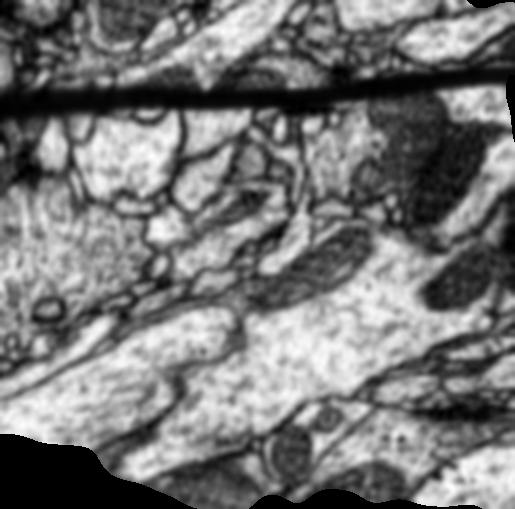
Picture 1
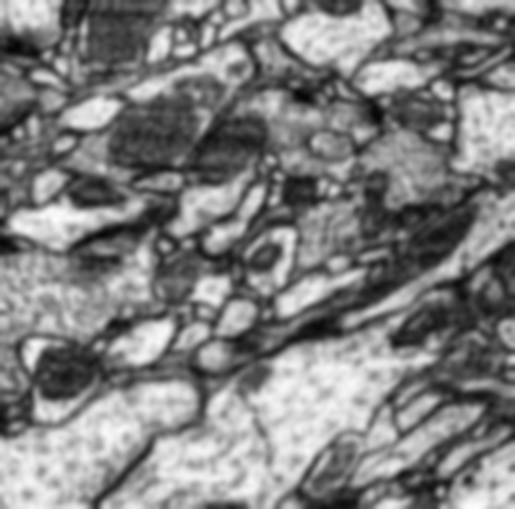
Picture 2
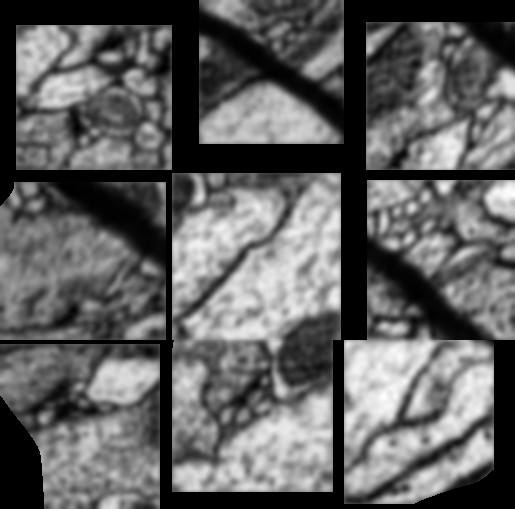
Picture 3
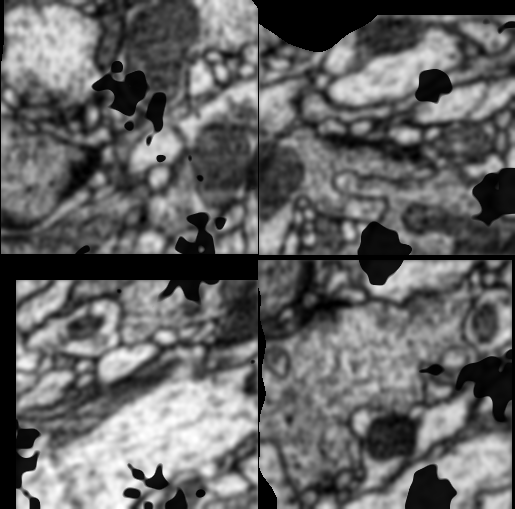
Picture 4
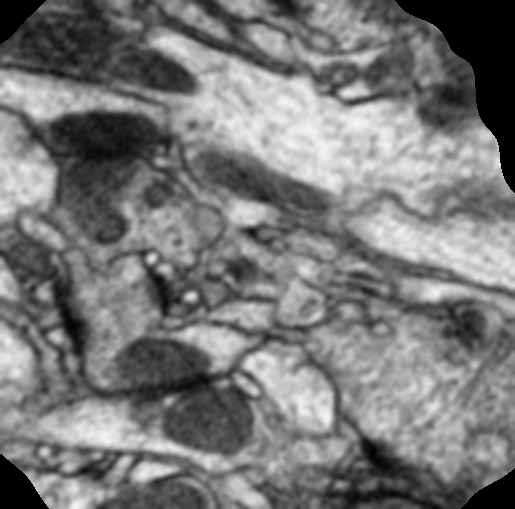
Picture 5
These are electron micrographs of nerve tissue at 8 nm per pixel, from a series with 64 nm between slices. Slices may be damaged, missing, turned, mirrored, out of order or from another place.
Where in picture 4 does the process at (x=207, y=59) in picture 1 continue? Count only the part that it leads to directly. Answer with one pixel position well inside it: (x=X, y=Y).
(x=220, y=148)

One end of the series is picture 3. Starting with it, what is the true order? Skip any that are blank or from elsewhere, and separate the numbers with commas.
3, 2, 4, 5, 1

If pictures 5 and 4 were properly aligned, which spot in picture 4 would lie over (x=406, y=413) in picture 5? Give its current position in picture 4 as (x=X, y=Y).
(x=353, y=346)

